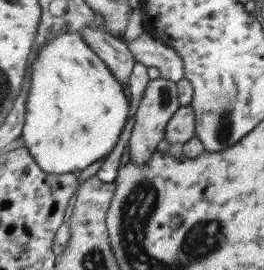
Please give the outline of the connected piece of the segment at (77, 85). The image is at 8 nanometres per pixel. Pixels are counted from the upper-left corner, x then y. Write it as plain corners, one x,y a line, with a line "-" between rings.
78,31
62,32
46,40
32,60
30,70
20,145
28,150
45,174
77,176
88,164
113,150
129,114
124,90
103,61
85,44

